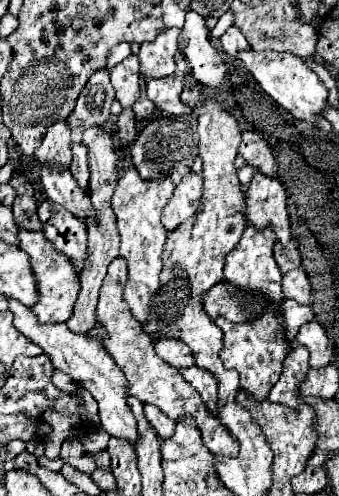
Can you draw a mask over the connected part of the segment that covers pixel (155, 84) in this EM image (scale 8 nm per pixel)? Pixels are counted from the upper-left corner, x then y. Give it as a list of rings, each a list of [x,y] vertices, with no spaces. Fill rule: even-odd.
[[[180,73],[160,77],[160,79],[146,77],[148,99],[166,113],[172,113],[172,115],[188,115],[190,113],[190,107],[182,105],[182,101],[180,101],[182,89],[184,89],[184,77]]]

